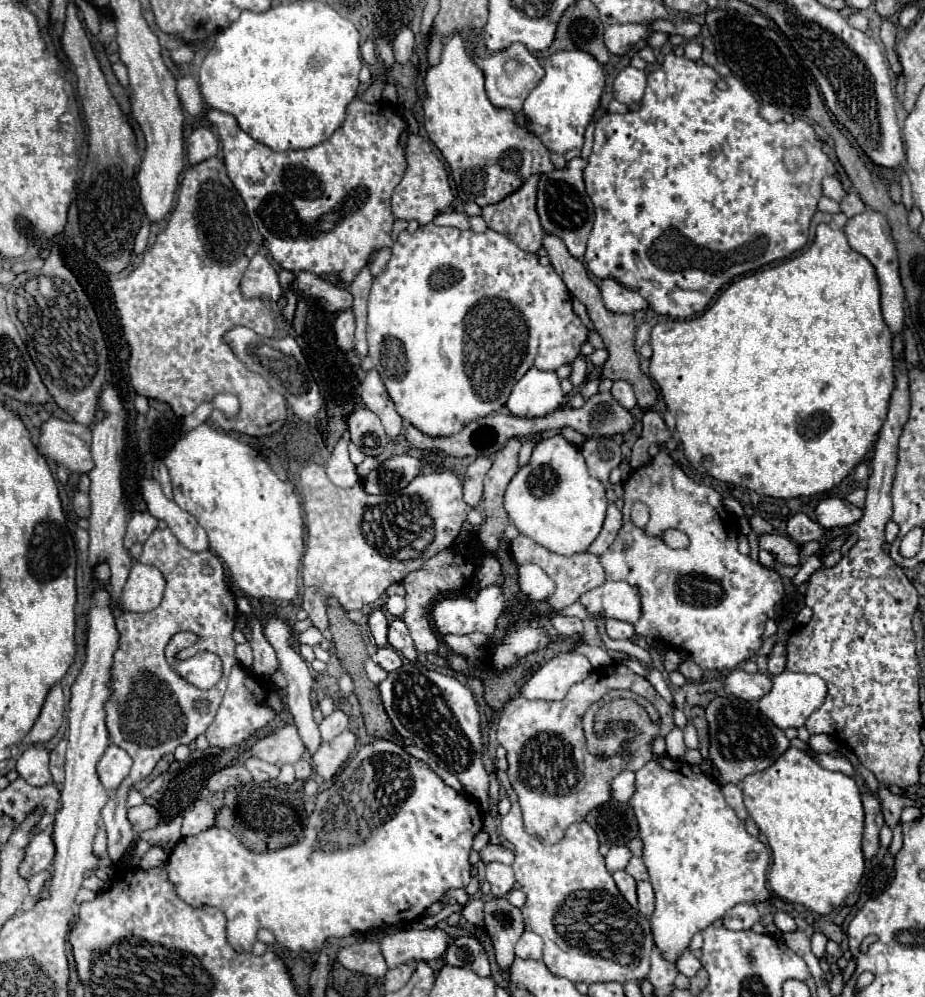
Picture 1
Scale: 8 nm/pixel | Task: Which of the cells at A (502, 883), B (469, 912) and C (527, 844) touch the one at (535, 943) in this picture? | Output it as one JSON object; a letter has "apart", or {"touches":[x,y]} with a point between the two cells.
{"A":"apart","B":"apart","C":{"touches":[537,934]}}

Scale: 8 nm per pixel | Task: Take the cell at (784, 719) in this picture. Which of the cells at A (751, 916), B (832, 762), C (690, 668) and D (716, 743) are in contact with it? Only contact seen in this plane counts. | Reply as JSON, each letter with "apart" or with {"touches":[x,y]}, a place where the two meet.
{"A":"apart","B":"apart","C":"apart","D":{"touches":[768,717]}}

